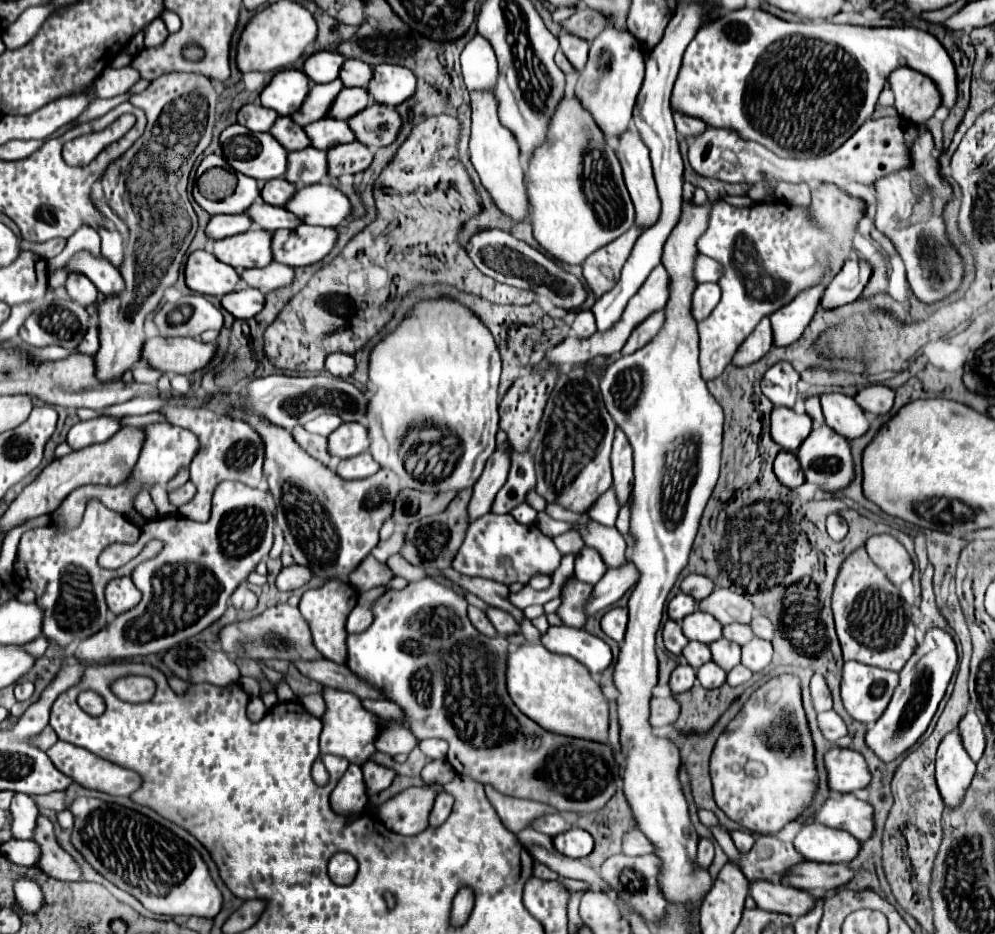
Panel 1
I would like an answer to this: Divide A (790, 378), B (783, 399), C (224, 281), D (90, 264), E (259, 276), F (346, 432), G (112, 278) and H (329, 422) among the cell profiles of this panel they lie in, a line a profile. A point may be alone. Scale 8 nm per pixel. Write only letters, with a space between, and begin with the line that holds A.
A B
C
D G
E
F
H

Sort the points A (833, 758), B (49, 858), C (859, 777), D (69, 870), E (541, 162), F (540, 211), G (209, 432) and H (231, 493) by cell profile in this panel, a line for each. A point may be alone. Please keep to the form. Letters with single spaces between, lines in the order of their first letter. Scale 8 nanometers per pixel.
A C
B D
E F
G
H

